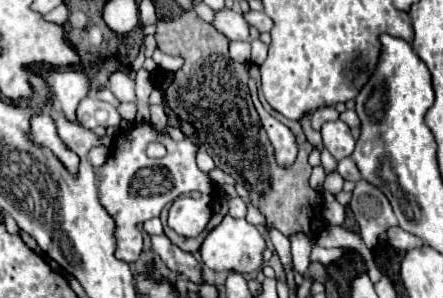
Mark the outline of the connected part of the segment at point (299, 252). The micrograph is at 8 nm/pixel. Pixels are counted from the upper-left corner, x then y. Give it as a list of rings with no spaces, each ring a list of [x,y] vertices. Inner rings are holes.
[[[303,234],[291,236],[291,252],[293,252],[293,266],[299,274],[307,272],[309,266],[309,254],[315,246],[315,240],[307,240]]]

